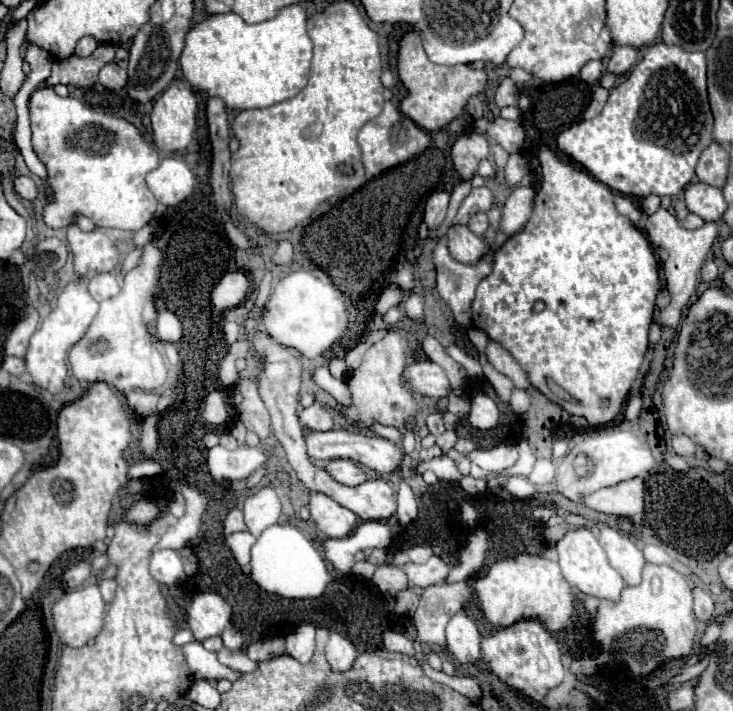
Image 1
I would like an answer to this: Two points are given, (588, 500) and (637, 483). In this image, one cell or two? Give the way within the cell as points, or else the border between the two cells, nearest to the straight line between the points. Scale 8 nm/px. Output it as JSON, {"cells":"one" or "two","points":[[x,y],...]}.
{"cells":"one","points":[[614,498]]}

